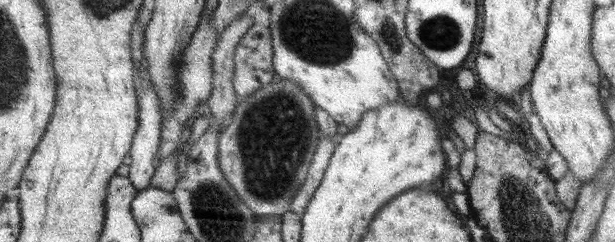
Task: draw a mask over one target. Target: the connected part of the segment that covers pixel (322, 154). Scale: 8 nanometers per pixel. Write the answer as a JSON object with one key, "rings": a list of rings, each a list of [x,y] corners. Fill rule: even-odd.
{"rings":[[[324,136],[320,138],[320,146],[316,148],[316,158],[312,162],[312,168],[310,168],[310,176],[308,176],[308,184],[304,184],[302,192],[296,196],[294,200],[294,206],[292,206],[292,212],[298,212],[300,216],[306,214],[316,190],[322,186],[324,178],[326,178],[326,172],[332,164],[332,158],[336,154],[336,148],[338,148],[338,140],[330,138],[330,136]]]}

